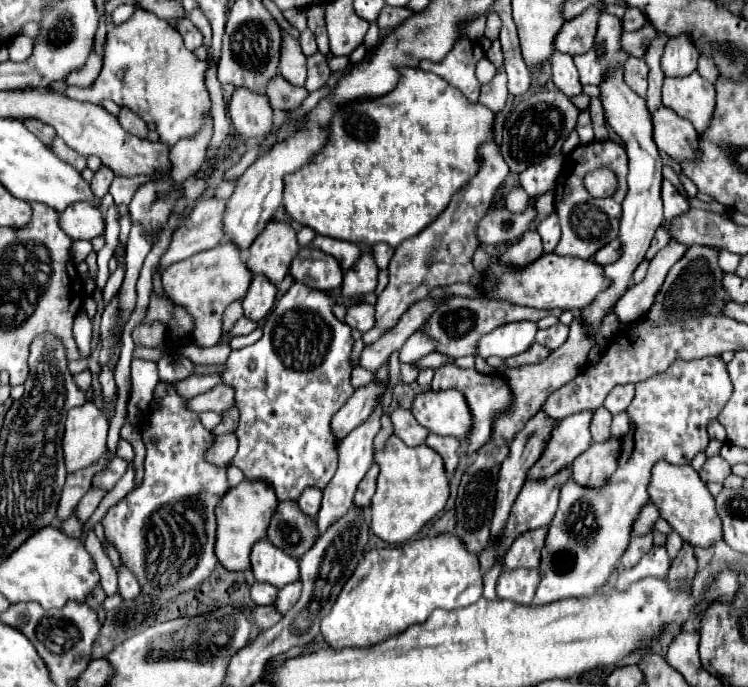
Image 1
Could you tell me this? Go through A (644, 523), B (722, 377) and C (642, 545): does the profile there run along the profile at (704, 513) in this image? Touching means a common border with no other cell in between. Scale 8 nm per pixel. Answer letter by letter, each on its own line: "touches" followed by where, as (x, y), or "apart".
A: touches (657, 508)
B: touches (651, 471)
C: apart

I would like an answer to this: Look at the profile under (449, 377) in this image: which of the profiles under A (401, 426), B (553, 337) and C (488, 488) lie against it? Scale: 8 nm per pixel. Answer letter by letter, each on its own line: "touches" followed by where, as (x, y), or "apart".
A: apart
B: apart
C: touches (496, 414)

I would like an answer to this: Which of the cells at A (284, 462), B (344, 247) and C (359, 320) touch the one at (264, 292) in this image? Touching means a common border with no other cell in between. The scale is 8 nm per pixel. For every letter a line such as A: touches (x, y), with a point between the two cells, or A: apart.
A: touches (269, 313)
B: apart
C: apart

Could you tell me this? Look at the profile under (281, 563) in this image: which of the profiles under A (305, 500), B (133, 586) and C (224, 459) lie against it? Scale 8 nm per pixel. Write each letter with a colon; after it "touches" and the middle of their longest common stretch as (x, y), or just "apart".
A: apart
B: apart
C: apart

